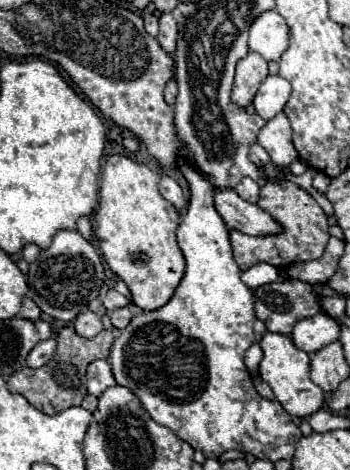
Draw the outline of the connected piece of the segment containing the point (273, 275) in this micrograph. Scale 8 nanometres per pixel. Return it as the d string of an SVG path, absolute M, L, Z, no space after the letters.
M256 264L252 268L248 268L244 274L242 274L242 282L248 286L248 288L258 288L262 284L268 284L268 282L278 282L278 280L286 280L286 276L270 266L270 264Z

